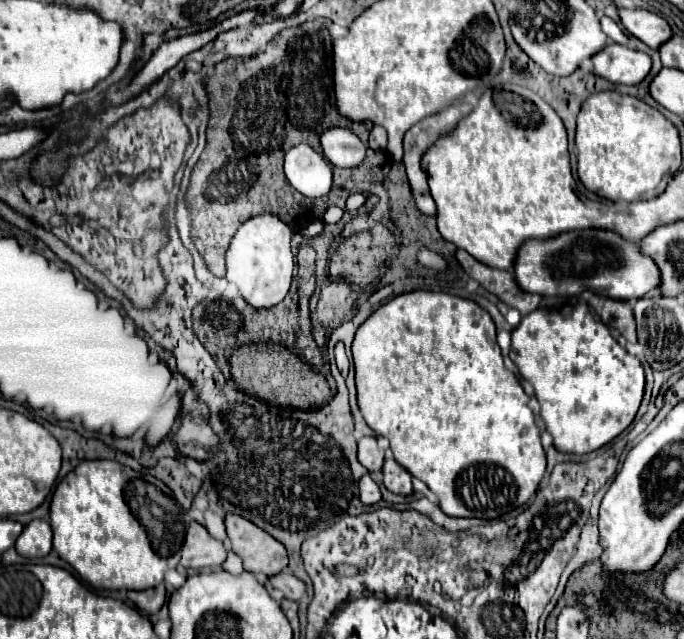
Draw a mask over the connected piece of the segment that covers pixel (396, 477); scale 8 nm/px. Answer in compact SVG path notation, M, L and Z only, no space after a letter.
M390 449L386 451L386 461L384 461L384 485L386 489L398 495L410 495L414 491L412 475L394 461Z

